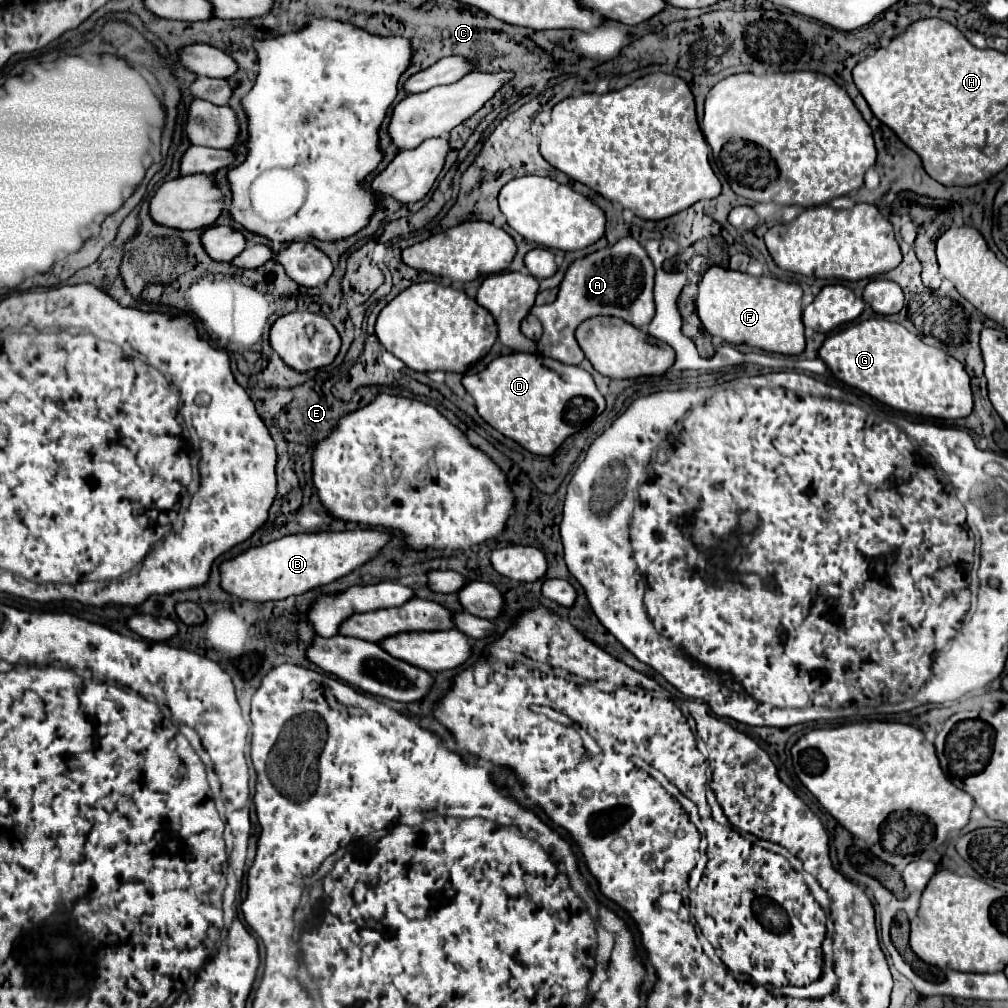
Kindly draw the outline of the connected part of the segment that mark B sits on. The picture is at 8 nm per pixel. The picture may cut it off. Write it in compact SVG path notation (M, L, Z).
M357 528L343 532L311 532L311 534L289 534L273 540L265 546L253 546L225 560L219 566L219 586L241 600L267 602L285 600L287 596L305 594L307 590L335 582L355 568L361 568L367 560L375 558L381 548L391 542L393 534L375 528Z

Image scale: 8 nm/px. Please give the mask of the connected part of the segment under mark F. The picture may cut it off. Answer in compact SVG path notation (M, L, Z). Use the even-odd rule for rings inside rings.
M711 266L699 284L697 314L711 336L719 336L729 344L747 344L765 352L797 356L805 350L801 298L803 290L797 284Z

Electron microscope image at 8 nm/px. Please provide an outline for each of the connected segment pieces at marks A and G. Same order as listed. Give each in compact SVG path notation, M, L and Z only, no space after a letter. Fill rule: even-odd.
M621 238L613 246L575 260L565 272L557 300L553 304L531 308L531 314L543 324L543 336L537 342L539 354L573 366L581 364L585 356L575 340L575 330L583 320L593 316L615 316L633 324L635 328L645 328L649 320L653 320L655 312L653 278L653 262L635 238Z
M869 318L843 328L823 342L819 356L841 382L891 408L943 420L967 418L973 412L973 394L965 368L943 350L923 344L899 322Z

